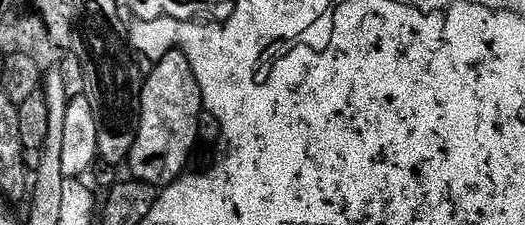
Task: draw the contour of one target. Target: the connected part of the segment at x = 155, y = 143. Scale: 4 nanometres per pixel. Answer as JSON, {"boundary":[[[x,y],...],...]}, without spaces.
{"boundary":[[[169,50],[152,71],[151,84],[140,90],[141,123],[135,144],[127,159],[128,172],[134,179],[158,188],[176,182],[186,173],[189,153],[197,142],[203,103],[197,77],[185,54]]]}

